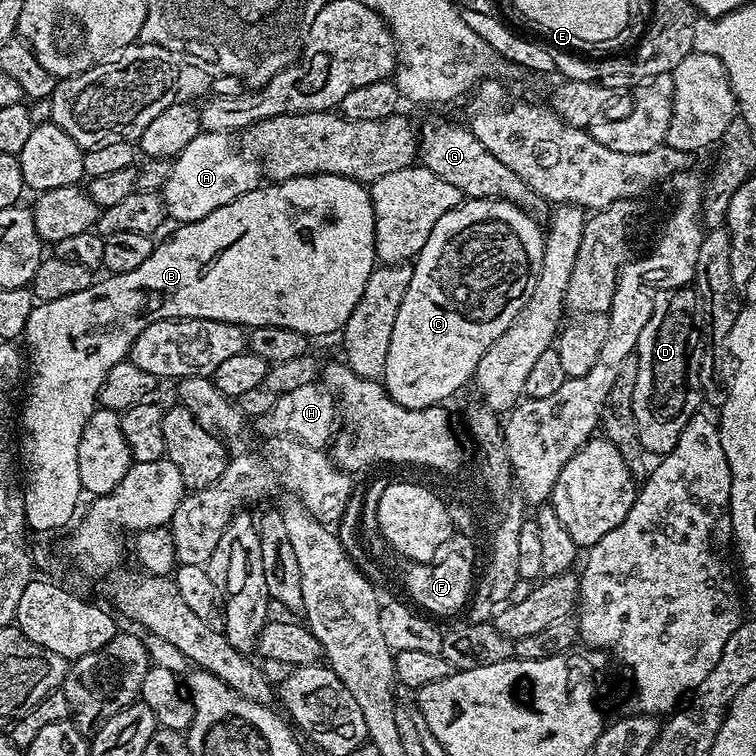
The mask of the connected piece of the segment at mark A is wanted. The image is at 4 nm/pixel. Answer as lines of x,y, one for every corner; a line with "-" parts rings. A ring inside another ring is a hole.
201,130
193,138
193,141
180,152
180,155
172,160
172,169
162,189
164,206
167,215
171,219
173,216
176,222
180,224
189,224
195,220
201,220
206,218
206,214
234,202
242,194
261,187
262,169
259,163
251,155
245,154
243,151
240,153
228,140
231,139
227,132
206,132

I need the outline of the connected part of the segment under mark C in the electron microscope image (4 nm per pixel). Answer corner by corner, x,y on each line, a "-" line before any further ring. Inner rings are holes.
468,198
438,218
430,238
426,238
426,246
422,246
412,264
410,286
406,286
406,298
402,298
398,318
394,318
394,334
390,334
390,351
382,377
391,400
404,408
435,408
448,402
444,400
475,377
482,354
511,326
538,282
544,232
532,216
535,215
509,200

